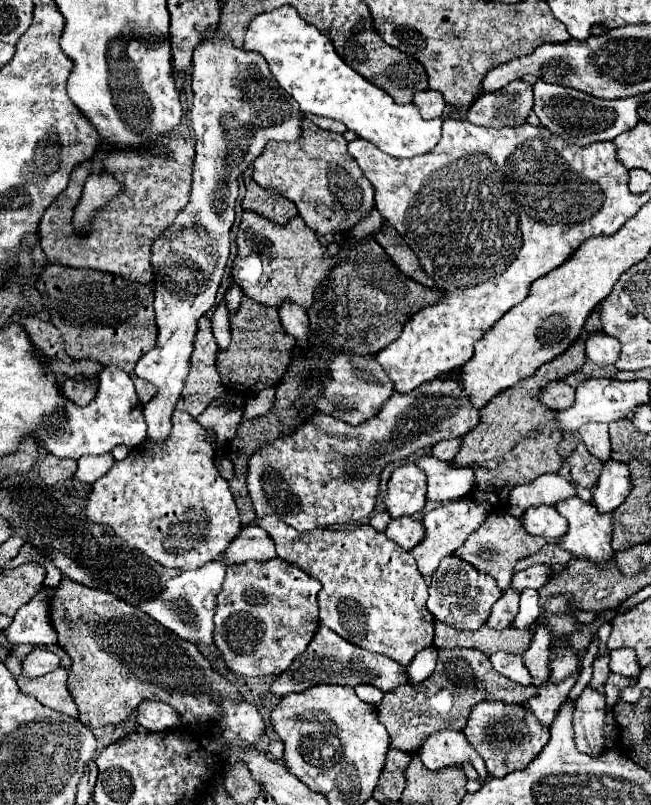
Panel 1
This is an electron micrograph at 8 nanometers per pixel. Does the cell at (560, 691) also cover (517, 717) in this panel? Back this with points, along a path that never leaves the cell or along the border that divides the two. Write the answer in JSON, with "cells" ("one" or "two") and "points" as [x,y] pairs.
{"cells":"two","points":[[527,705],[527,707],[534,713],[534,716],[536,716],[536,720],[538,720],[540,724],[546,726],[546,728],[550,729]]}

